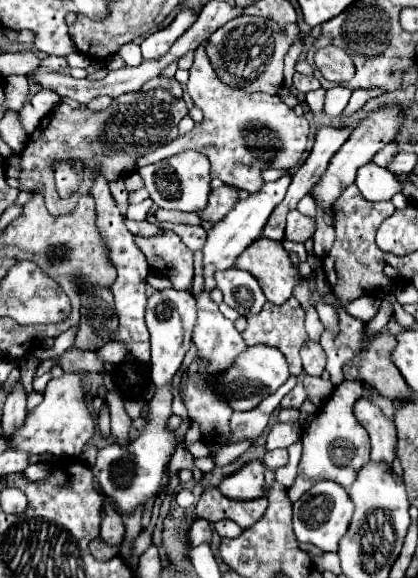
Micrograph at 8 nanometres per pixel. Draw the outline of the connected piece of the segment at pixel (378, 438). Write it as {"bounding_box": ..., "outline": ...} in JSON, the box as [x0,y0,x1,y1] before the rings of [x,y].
{"bounding_box":[354,399,396,463],"outline":[[[366,399],[356,401],[354,405],[354,415],[358,423],[368,431],[370,441],[372,441],[372,461],[384,461],[392,463],[394,459],[394,447],[396,447],[396,427],[390,419],[382,415],[382,411],[372,405]]]}

